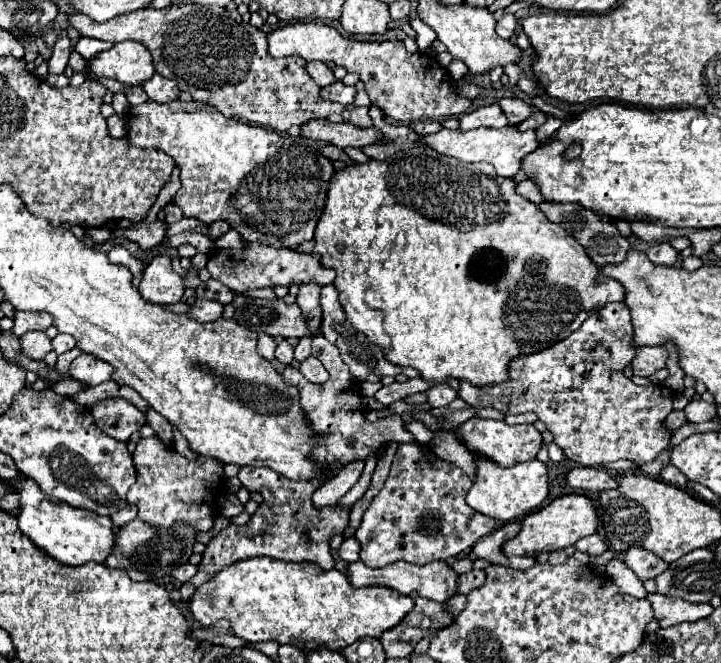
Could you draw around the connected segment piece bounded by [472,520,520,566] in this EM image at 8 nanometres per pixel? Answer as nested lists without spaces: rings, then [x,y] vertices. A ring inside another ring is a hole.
[[[512,520],[508,524],[504,524],[502,528],[490,532],[488,536],[484,536],[472,550],[478,558],[484,558],[484,560],[490,560],[492,564],[502,564],[502,566],[508,566],[508,558],[502,554],[500,546],[514,538],[516,534],[520,532],[520,522],[518,520]]]

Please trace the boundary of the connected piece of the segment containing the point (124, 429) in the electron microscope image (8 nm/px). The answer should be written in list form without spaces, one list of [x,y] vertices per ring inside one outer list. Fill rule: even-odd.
[[[108,398],[96,402],[90,410],[102,432],[124,442],[128,442],[130,434],[136,432],[146,422],[144,414],[134,404],[122,398]]]

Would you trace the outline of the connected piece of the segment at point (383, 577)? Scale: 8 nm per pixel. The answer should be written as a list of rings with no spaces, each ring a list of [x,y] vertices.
[[[358,560],[358,562],[348,566],[348,578],[350,578],[350,584],[354,584],[354,586],[376,586],[376,584],[380,584],[380,586],[394,588],[404,596],[408,596],[410,592],[418,592],[422,598],[428,598],[434,602],[446,602],[458,594],[458,578],[460,576],[444,560],[430,562],[424,566],[416,566],[416,564],[408,564],[408,562],[394,562],[394,564],[388,564],[384,568],[368,568],[366,564],[362,564]]]

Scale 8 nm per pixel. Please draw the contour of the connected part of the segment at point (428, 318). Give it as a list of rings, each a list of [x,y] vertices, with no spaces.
[[[414,146],[410,150],[398,152],[394,158],[388,160],[368,160],[366,164],[352,164],[346,166],[342,172],[336,172],[330,180],[330,192],[326,200],[326,208],[320,216],[316,226],[316,246],[314,252],[320,254],[320,264],[326,268],[336,270],[334,286],[340,290],[340,304],[344,308],[346,318],[350,324],[362,332],[372,344],[380,346],[396,366],[412,366],[420,372],[426,382],[432,384],[448,384],[450,378],[458,382],[470,382],[474,386],[486,388],[496,386],[508,380],[508,364],[524,354],[540,352],[580,328],[580,324],[590,316],[590,312],[598,306],[602,308],[608,302],[622,302],[624,288],[612,278],[598,276],[598,266],[586,256],[584,248],[566,234],[564,228],[546,220],[540,208],[516,194],[516,182],[512,178],[502,178],[490,168],[490,164],[468,164],[454,160],[450,156],[442,156],[426,146]]]

